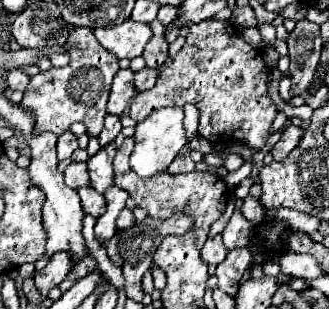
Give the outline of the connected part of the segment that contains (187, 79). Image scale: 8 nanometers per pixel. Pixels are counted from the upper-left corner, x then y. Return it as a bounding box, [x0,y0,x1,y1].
[129,22,277,150]

